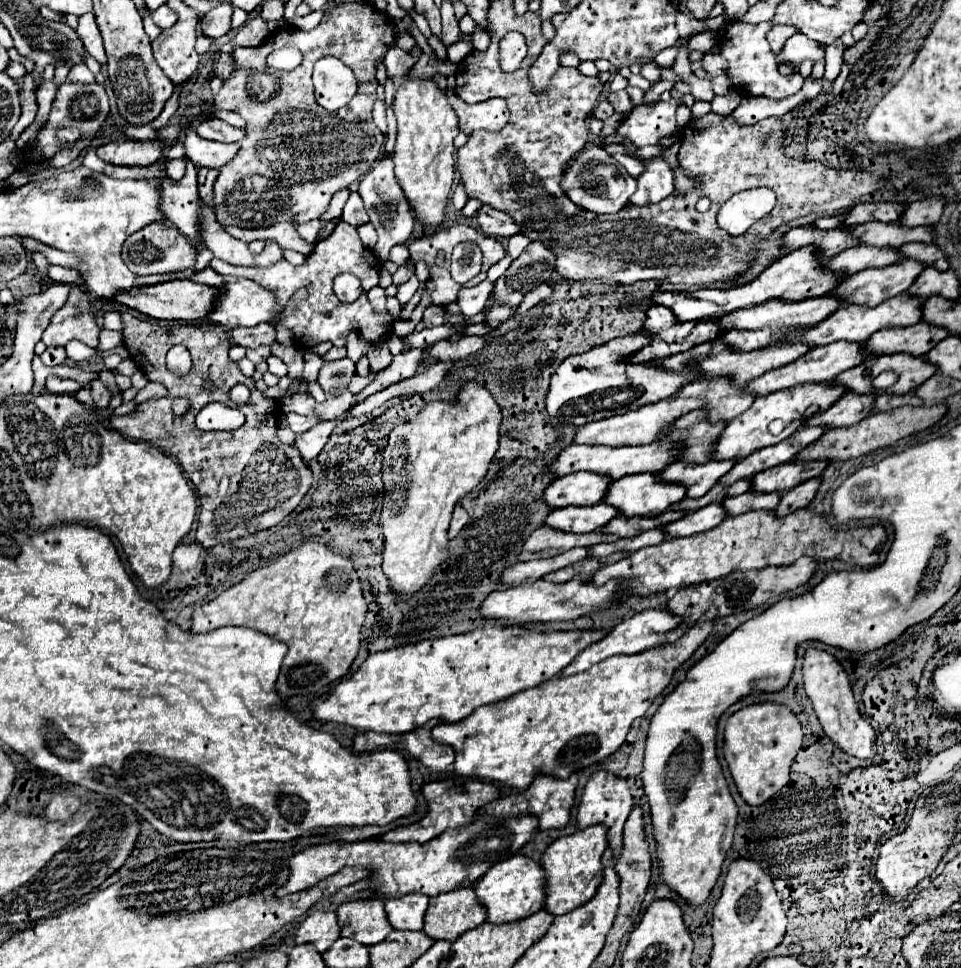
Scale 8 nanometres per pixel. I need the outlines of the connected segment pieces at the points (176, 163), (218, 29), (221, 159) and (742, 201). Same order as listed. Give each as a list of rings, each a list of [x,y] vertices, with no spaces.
[[[167,160],[165,162],[165,170],[167,170],[169,178],[181,180],[183,174],[185,174],[185,162],[183,160]]]
[[[223,2],[217,8],[213,8],[211,12],[207,12],[201,20],[203,34],[209,38],[225,36],[231,30],[231,14],[233,14],[231,2]]]
[[[187,124],[183,126],[185,130],[185,156],[199,168],[221,168],[227,162],[233,160],[233,156],[239,152],[239,142],[231,142],[231,144],[223,144],[223,142],[215,142],[215,140],[203,140],[195,134],[193,126]]]
[[[751,188],[731,196],[717,214],[717,222],[733,236],[747,232],[751,224],[771,212],[775,206],[775,194],[767,188]]]

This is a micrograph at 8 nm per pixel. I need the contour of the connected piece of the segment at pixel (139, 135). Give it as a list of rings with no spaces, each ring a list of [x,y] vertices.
[[[128,125],[122,129],[129,137],[137,140],[148,140],[156,137],[156,131],[149,125]]]

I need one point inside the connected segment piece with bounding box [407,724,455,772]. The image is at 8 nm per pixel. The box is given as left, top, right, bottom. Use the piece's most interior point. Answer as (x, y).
(436, 756)

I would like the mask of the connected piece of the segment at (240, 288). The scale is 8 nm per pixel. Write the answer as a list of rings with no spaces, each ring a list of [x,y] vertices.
[[[227,276],[221,290],[221,298],[215,304],[209,320],[225,326],[227,330],[237,326],[255,326],[259,322],[271,322],[279,314],[279,300],[273,290],[259,286],[253,280]]]

